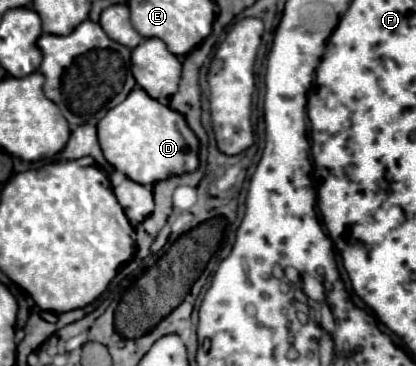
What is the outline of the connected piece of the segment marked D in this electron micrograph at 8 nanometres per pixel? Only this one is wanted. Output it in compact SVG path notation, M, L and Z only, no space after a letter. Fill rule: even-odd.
M134 88L124 102L110 108L97 123L97 136L104 158L130 180L154 184L166 174L184 174L198 168L198 138L186 126L182 114L162 106L142 88Z

